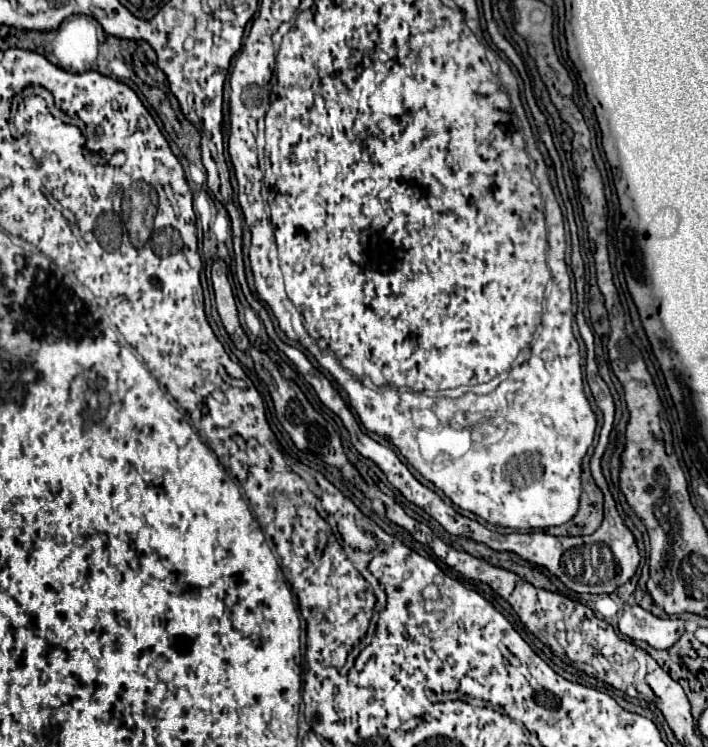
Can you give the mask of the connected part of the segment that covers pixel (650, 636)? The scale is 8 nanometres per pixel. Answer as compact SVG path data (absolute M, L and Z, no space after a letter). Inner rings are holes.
M633 605L623 611L619 631L633 641L649 643L655 649L669 649L685 633L685 621L659 619L639 605Z

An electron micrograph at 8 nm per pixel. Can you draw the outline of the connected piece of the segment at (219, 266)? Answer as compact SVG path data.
M215 261L213 263L213 291L215 291L215 305L221 317L221 323L225 327L225 331L229 333L231 341L235 343L237 349L241 351L249 351L251 343L243 331L243 327L239 325L239 317L237 317L236 301L231 291L231 285L228 280L228 267L224 261Z

